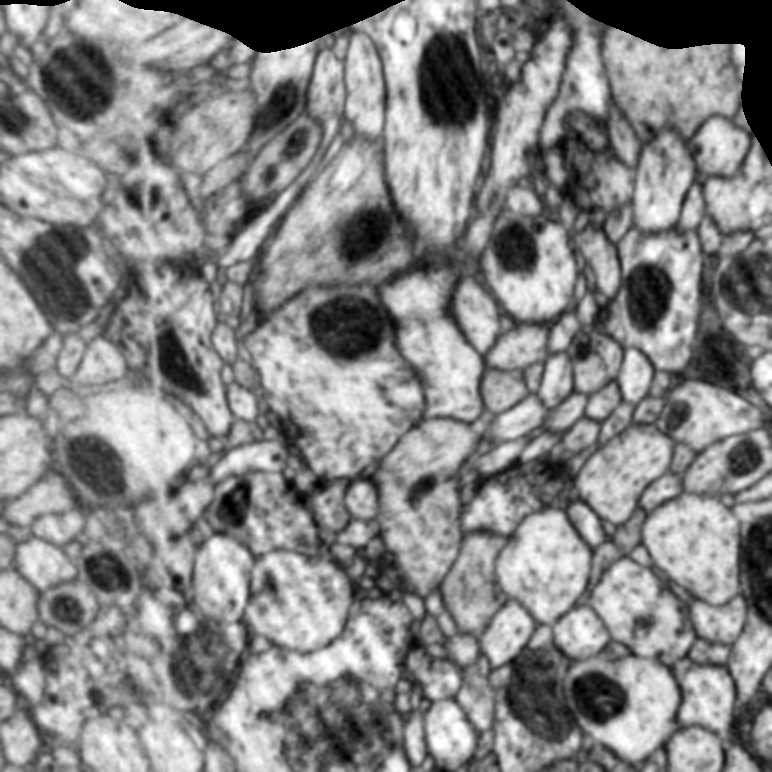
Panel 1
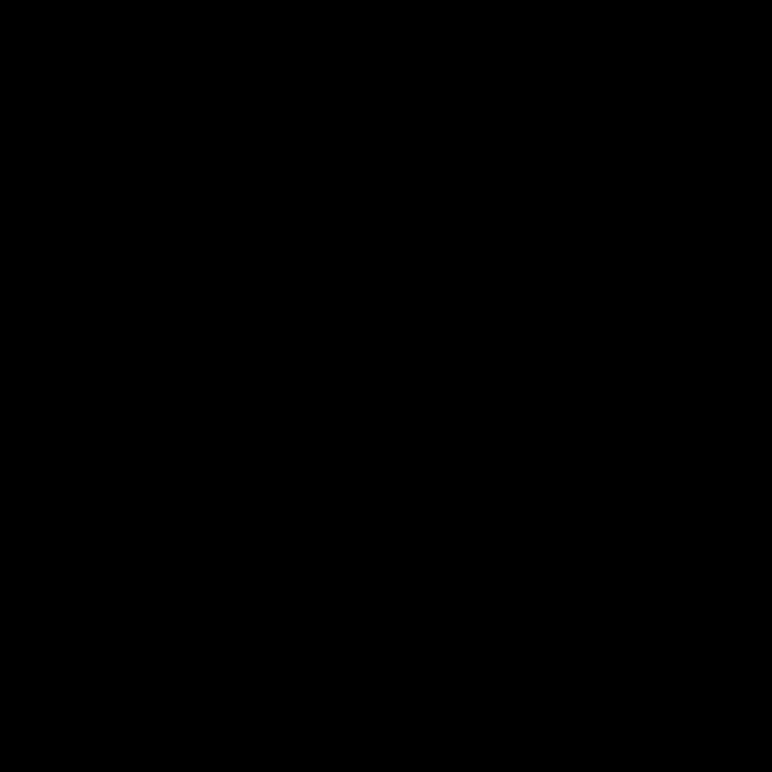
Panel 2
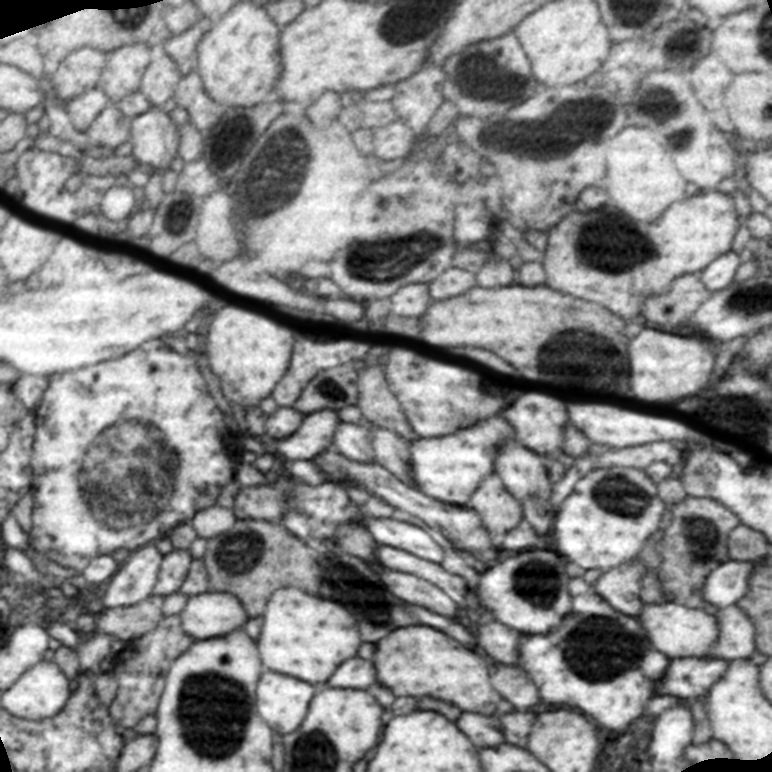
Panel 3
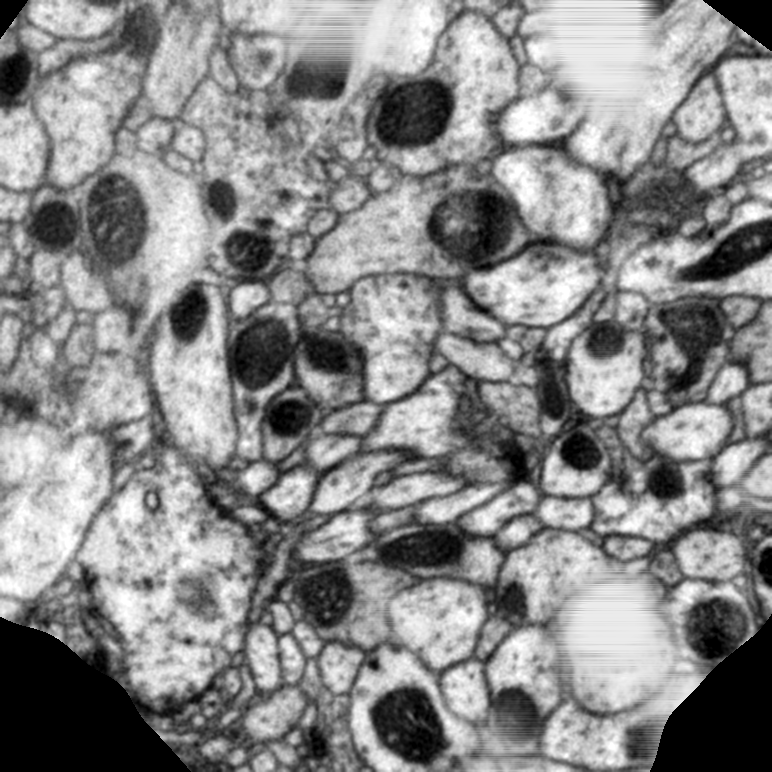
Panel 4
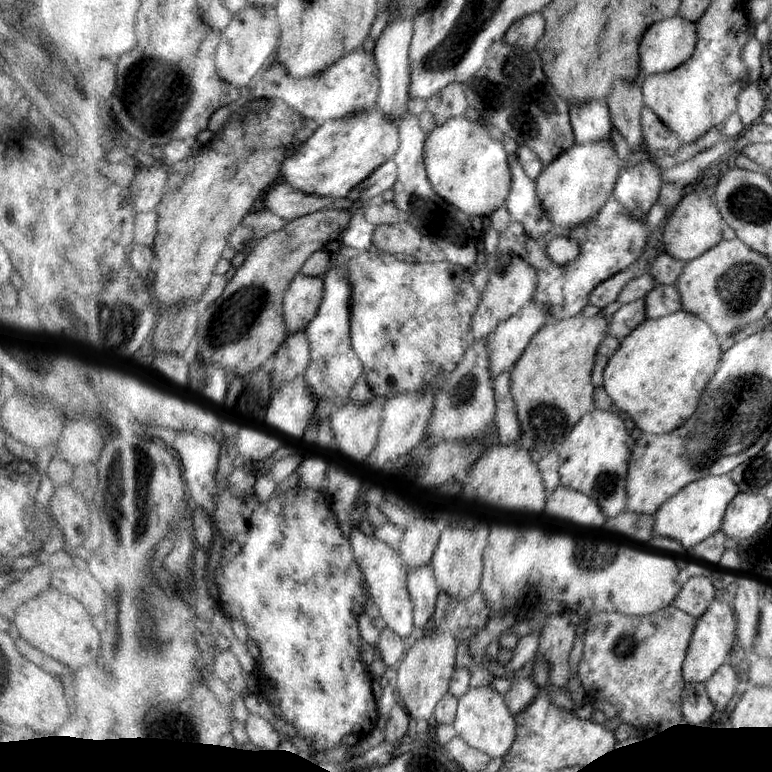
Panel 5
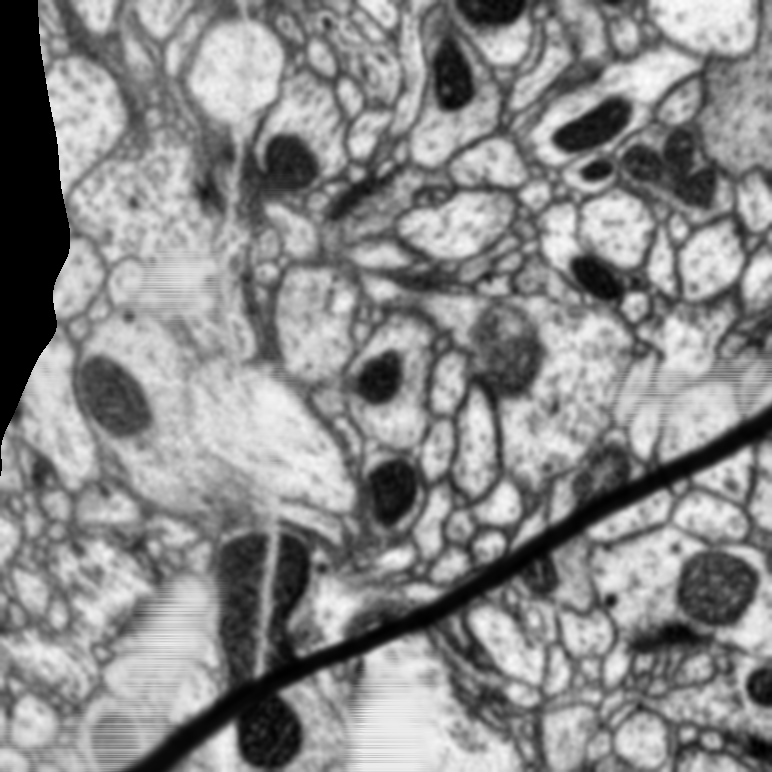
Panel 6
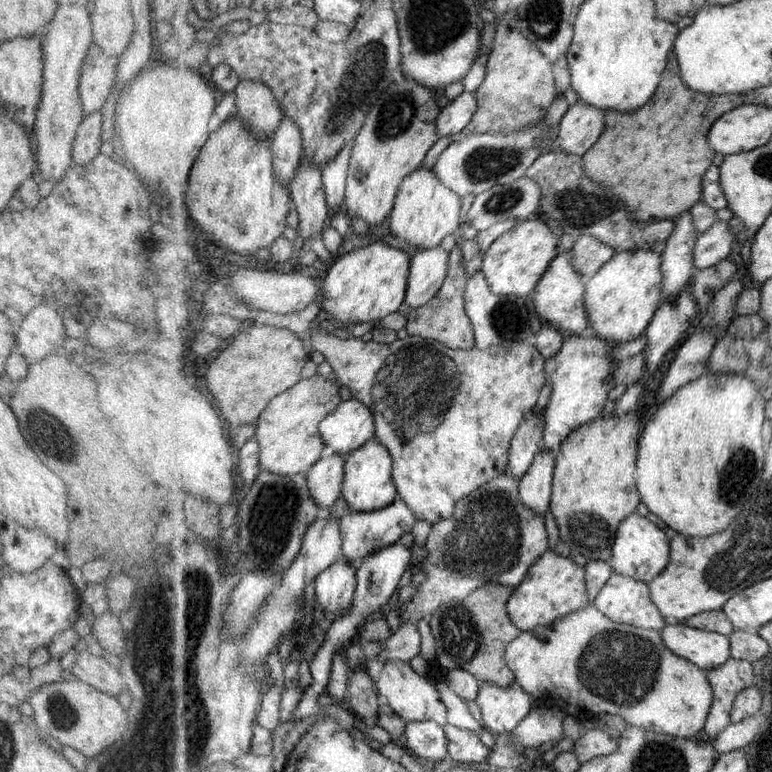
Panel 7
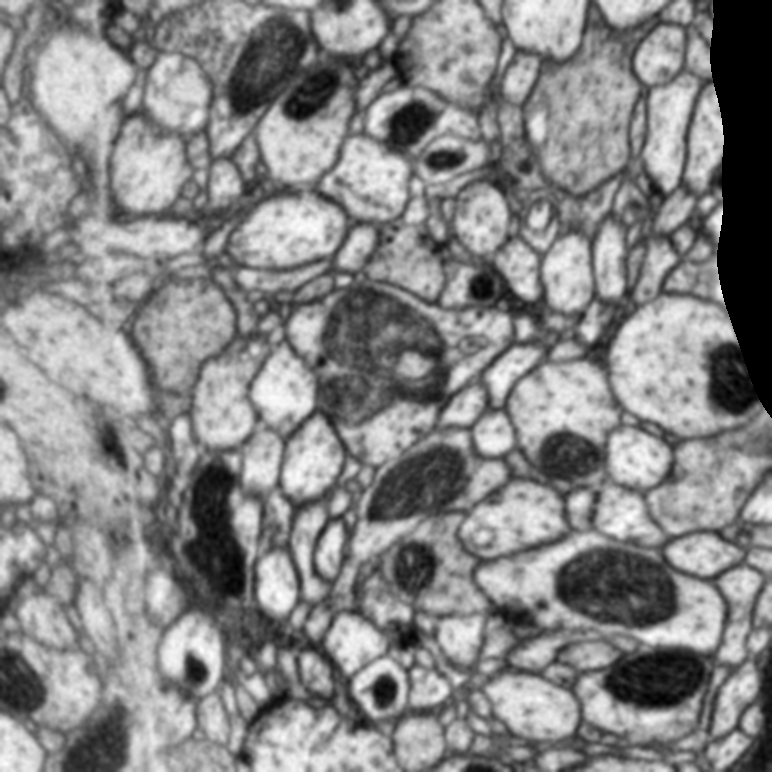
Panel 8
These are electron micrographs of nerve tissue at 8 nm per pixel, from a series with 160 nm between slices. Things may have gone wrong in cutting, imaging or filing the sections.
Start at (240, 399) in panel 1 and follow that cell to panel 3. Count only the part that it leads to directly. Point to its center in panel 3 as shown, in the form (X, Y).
(413, 302)

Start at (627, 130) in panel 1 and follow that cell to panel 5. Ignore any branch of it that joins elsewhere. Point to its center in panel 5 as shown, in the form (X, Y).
(627, 100)

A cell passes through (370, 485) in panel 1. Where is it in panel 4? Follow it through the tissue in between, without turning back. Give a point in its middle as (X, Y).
(292, 496)

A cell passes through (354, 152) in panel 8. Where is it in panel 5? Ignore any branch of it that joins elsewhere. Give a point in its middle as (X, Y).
(351, 88)

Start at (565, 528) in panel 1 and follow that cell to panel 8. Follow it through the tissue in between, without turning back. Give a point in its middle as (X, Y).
(523, 516)

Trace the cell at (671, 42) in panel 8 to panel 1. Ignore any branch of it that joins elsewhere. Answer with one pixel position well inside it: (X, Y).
(720, 149)

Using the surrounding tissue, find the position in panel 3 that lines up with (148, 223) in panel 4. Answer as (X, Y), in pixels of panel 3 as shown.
(290, 187)

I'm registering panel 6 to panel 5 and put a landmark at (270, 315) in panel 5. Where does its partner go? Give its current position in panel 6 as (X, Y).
(428, 381)

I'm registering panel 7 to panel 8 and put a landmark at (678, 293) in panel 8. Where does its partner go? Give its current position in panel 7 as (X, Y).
(726, 362)

